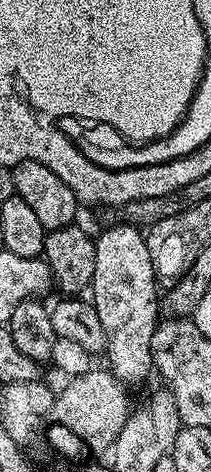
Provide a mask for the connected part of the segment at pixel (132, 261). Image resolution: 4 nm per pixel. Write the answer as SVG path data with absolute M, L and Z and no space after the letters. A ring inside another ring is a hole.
M120 224L96 234L91 300L99 315L99 323L103 323L104 356L109 357L108 368L126 386L134 387L154 372L151 335L159 324L159 278L151 263L151 251L147 251L145 233L138 226Z

